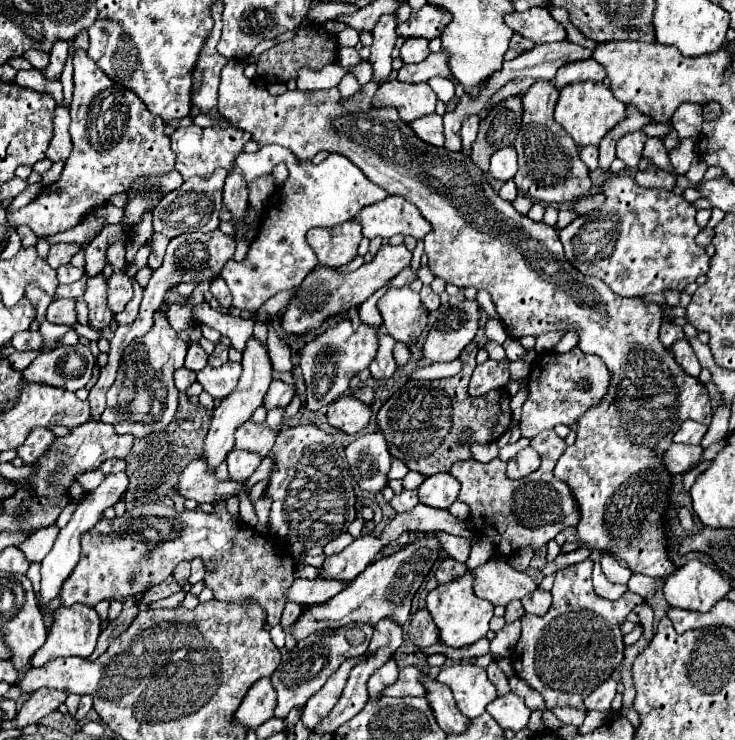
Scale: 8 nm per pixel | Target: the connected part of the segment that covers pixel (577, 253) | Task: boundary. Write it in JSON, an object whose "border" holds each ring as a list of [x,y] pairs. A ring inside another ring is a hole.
{"border":[[[617,175],[607,179],[601,185],[601,193],[605,195],[605,203],[601,209],[577,217],[573,223],[559,231],[567,261],[575,269],[579,269],[583,275],[605,281],[611,291],[621,297],[643,297],[647,293],[659,293],[669,289],[683,291],[699,275],[707,273],[709,257],[705,249],[695,243],[701,227],[695,223],[697,209],[691,203],[667,189],[641,187],[629,175]]]}

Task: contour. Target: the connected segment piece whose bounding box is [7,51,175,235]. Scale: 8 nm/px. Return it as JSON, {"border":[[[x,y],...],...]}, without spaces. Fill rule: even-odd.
{"border":[[[77,51],[73,57],[73,103],[71,103],[71,139],[73,139],[73,151],[65,163],[63,175],[57,183],[49,185],[43,189],[43,193],[33,199],[27,207],[21,207],[17,211],[11,211],[7,215],[7,223],[11,227],[27,225],[31,227],[37,235],[55,235],[57,231],[65,231],[75,227],[93,207],[103,205],[109,201],[111,195],[115,193],[125,193],[127,187],[141,175],[159,175],[159,173],[169,173],[175,165],[175,155],[169,149],[169,137],[163,133],[165,123],[163,119],[151,115],[145,107],[145,103],[129,89],[125,87],[115,87],[113,81],[97,67],[95,61],[87,57],[85,51]]]}

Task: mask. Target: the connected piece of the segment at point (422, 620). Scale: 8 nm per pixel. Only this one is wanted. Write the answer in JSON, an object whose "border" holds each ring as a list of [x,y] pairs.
{"border":[[[419,609],[411,617],[409,625],[409,639],[417,647],[429,647],[433,643],[439,643],[439,629],[435,627],[431,615],[427,615],[427,609]]]}

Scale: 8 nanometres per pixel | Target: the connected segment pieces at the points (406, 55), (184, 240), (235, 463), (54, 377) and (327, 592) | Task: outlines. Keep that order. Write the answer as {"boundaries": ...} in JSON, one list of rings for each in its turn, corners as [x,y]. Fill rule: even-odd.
{"boundaries":[[[[407,39],[401,47],[403,63],[419,63],[429,55],[429,41],[427,39]]],[[[219,229],[211,231],[211,233],[199,233],[197,239],[191,239],[191,237],[185,237],[185,235],[179,235],[175,239],[169,241],[167,245],[167,255],[165,255],[165,261],[163,265],[153,271],[153,277],[143,293],[143,301],[141,301],[141,307],[139,307],[139,315],[135,319],[135,323],[127,325],[127,327],[121,327],[113,333],[113,339],[111,339],[111,351],[109,351],[109,363],[107,367],[101,369],[101,377],[97,381],[97,385],[91,389],[89,393],[89,403],[91,403],[91,419],[99,419],[103,409],[105,409],[105,393],[107,389],[113,385],[115,381],[115,373],[117,373],[117,367],[119,367],[119,359],[121,359],[121,353],[123,349],[137,337],[143,337],[151,327],[153,327],[153,313],[163,305],[163,297],[165,297],[165,291],[173,285],[179,285],[179,283],[187,283],[187,281],[207,281],[207,279],[215,279],[215,275],[219,275],[219,271],[223,269],[223,265],[233,257],[235,253],[235,239],[231,235],[225,235],[221,233]]],[[[233,449],[227,455],[227,465],[229,465],[229,477],[235,481],[245,481],[253,475],[253,471],[259,467],[261,455],[255,451],[247,449]]],[[[59,345],[53,351],[39,353],[27,369],[21,371],[27,383],[43,383],[51,387],[63,387],[67,391],[79,391],[91,379],[95,357],[89,347]]],[[[297,579],[289,593],[287,599],[301,603],[301,605],[317,605],[317,603],[325,603],[331,597],[335,597],[337,593],[341,593],[349,583],[347,581],[323,581],[323,579]]]]}

